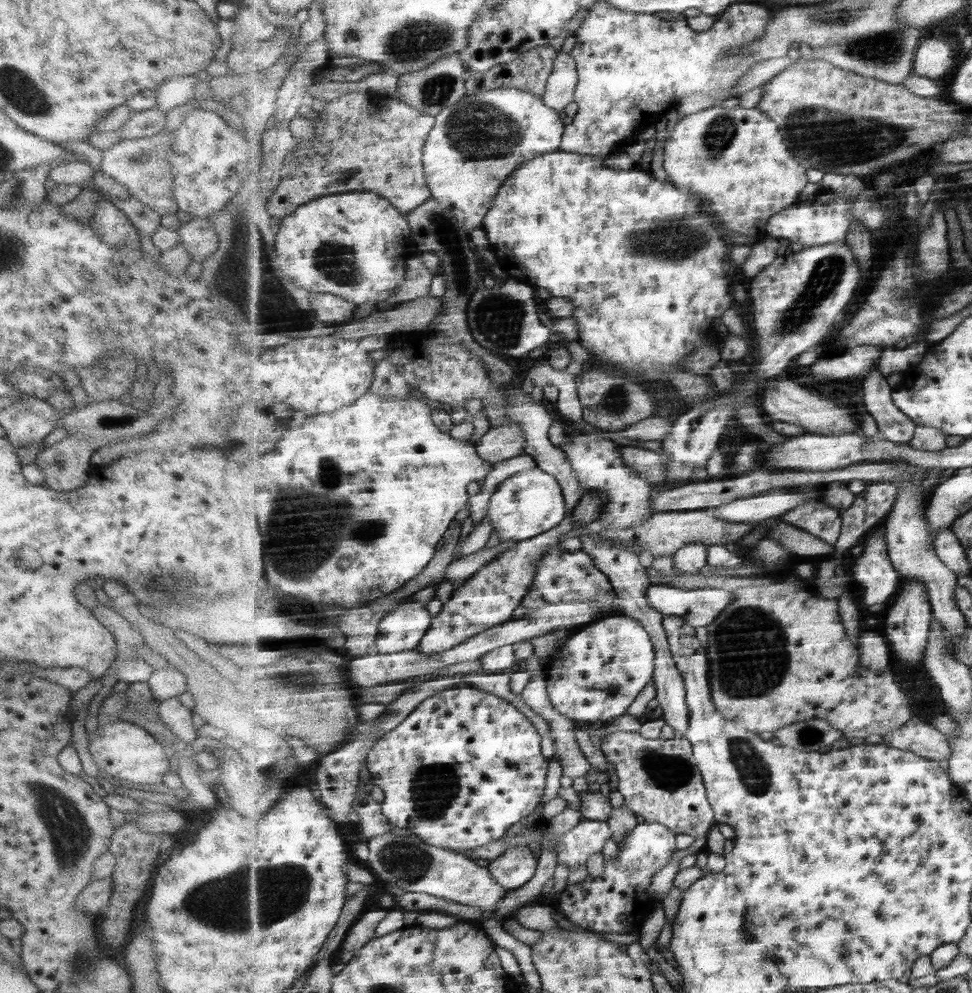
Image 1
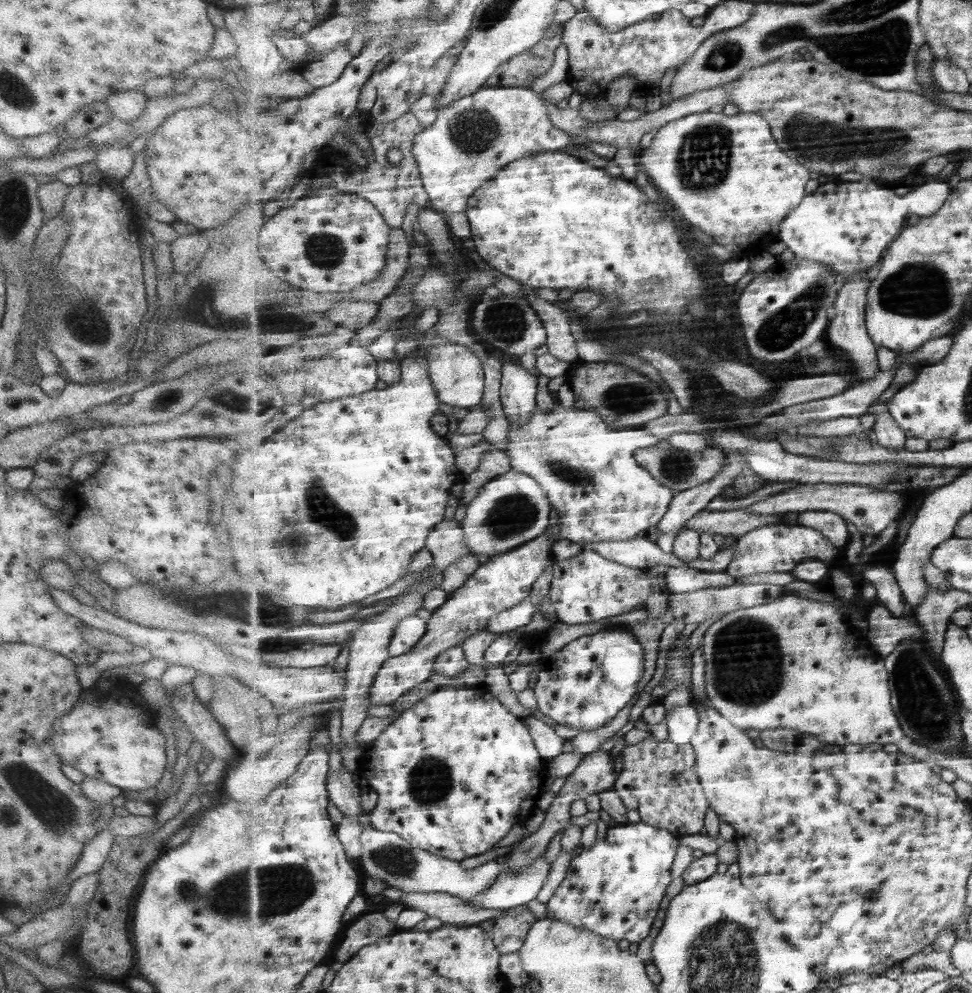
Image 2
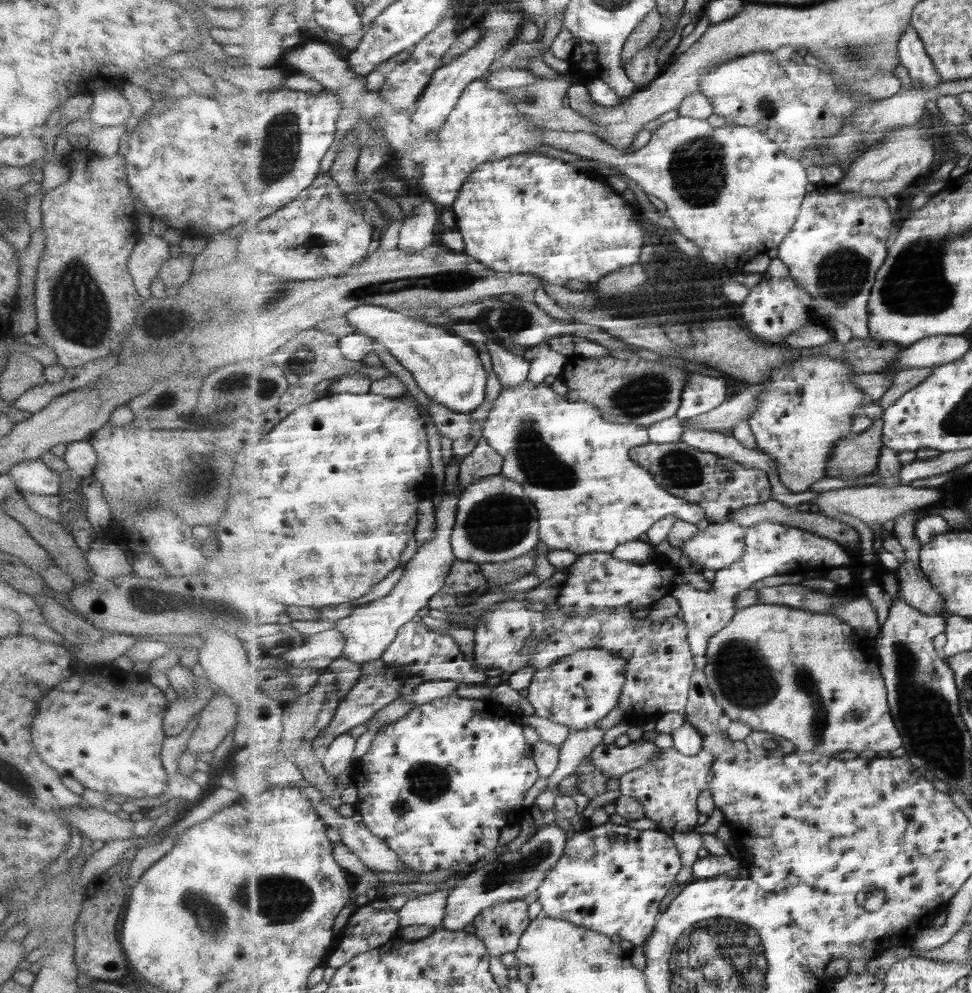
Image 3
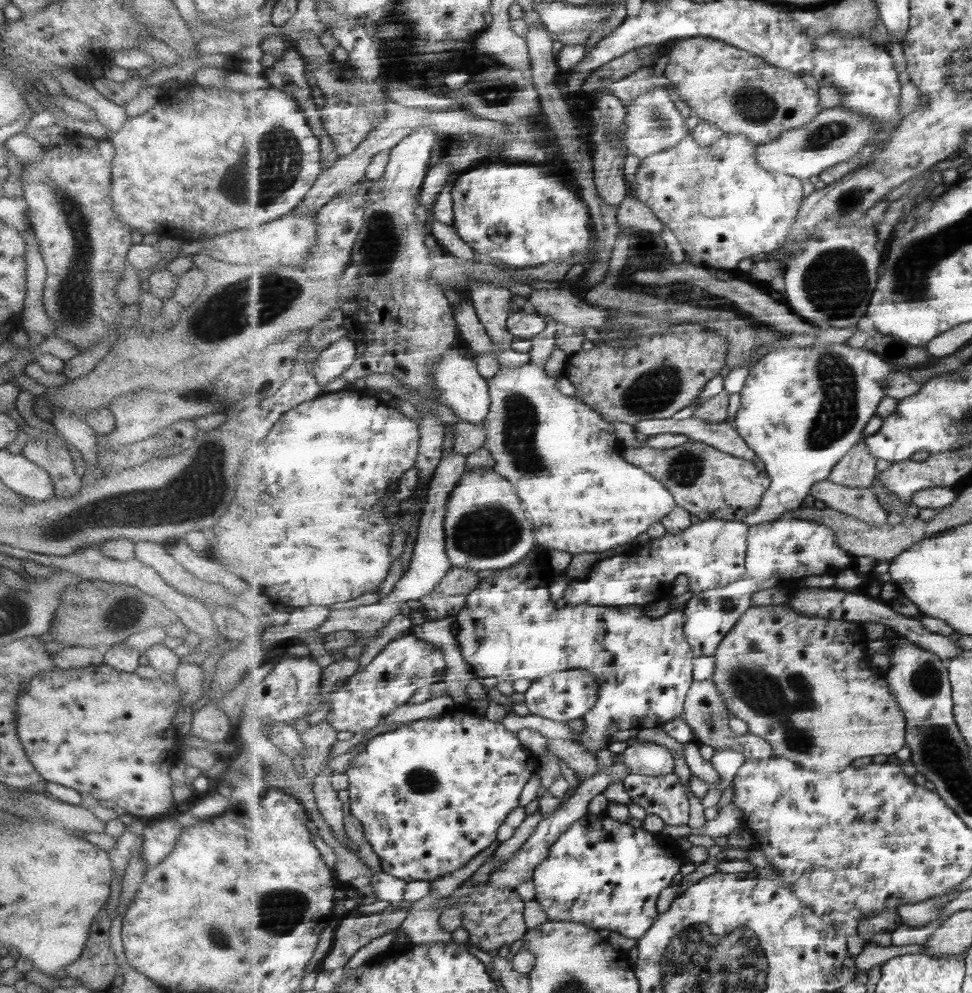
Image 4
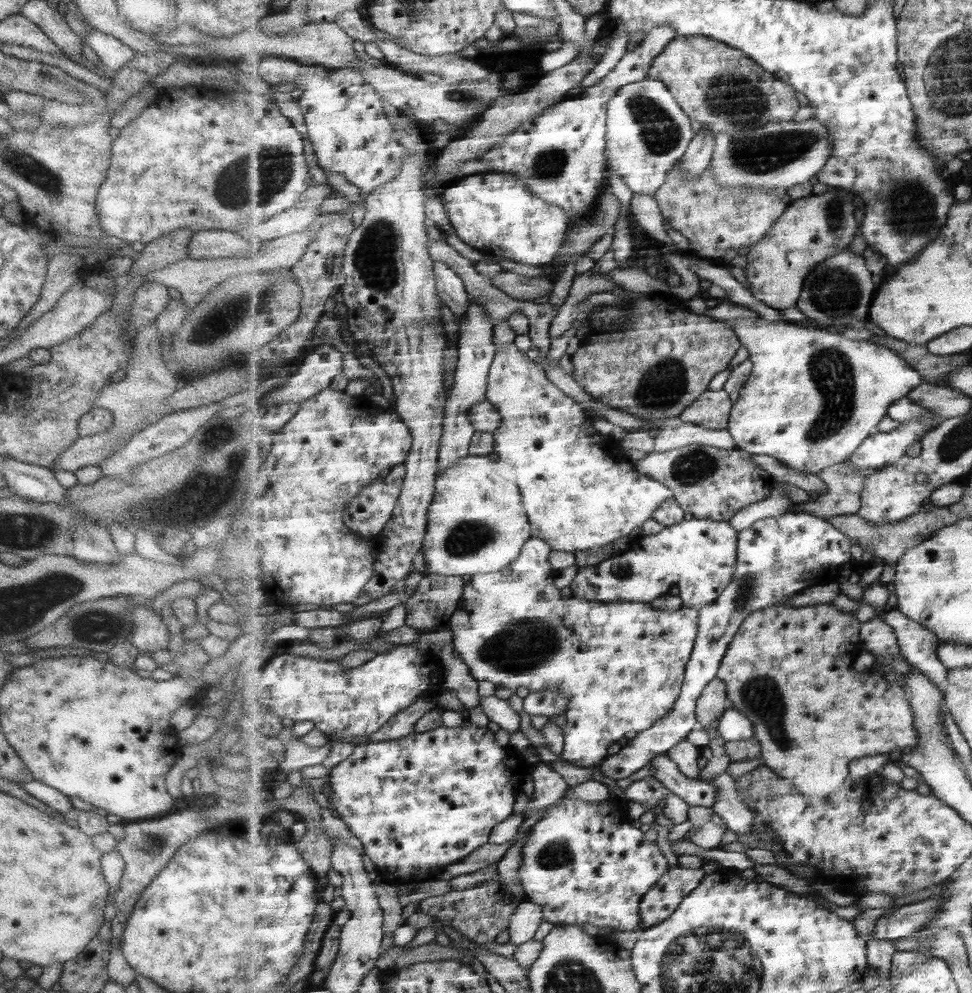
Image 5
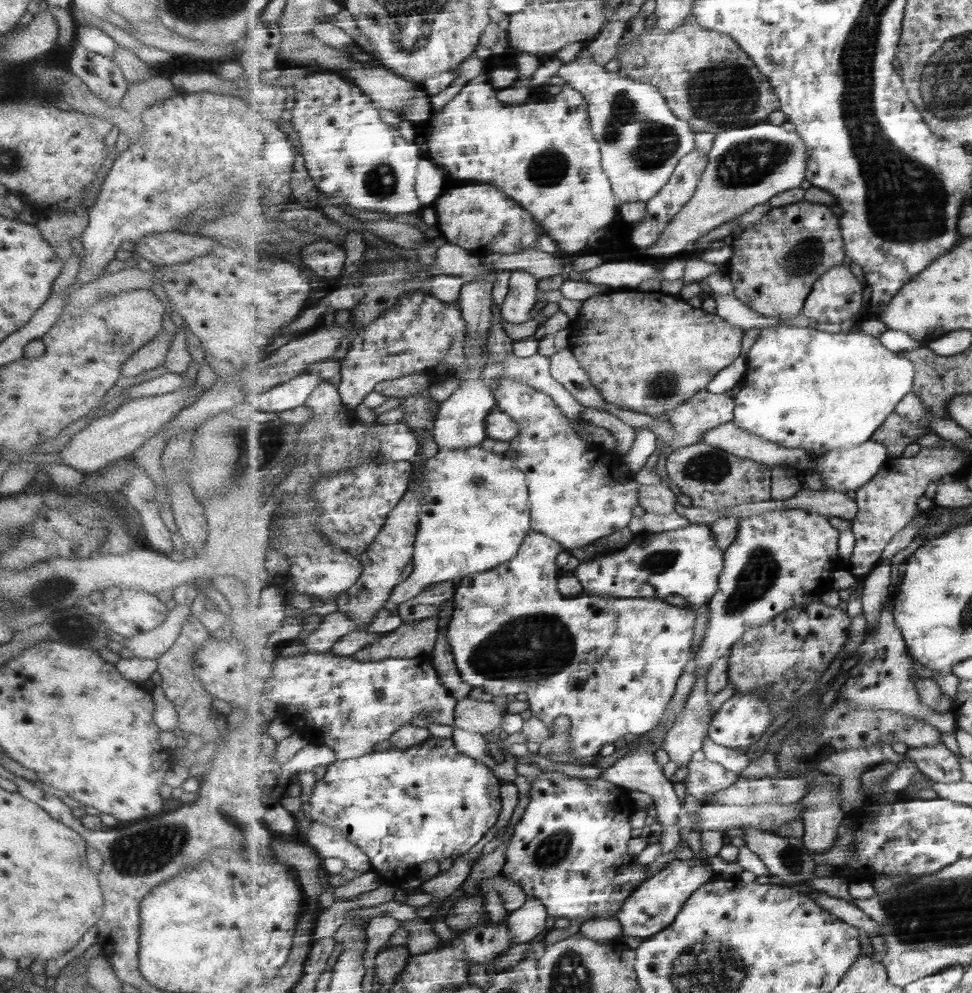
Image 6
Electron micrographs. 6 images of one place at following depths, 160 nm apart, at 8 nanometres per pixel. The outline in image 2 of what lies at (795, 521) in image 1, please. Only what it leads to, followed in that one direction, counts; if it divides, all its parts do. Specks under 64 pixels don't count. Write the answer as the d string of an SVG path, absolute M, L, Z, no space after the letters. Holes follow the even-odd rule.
M833 511L799 513L798 524L818 530L833 546L844 549L850 541L850 530L840 514Z

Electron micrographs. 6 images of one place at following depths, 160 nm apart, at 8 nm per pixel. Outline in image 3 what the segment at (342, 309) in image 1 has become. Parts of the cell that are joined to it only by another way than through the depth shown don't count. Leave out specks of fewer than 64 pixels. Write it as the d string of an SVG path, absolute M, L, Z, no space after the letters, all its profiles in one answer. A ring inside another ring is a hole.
M363 305L348 313L346 319L356 328L355 332L369 335L384 346L406 370L412 373L418 387L434 402L440 402L451 410L465 414L475 412L483 404L488 372L485 370L479 351L460 334L425 324L413 316L409 317L404 313L377 305Z

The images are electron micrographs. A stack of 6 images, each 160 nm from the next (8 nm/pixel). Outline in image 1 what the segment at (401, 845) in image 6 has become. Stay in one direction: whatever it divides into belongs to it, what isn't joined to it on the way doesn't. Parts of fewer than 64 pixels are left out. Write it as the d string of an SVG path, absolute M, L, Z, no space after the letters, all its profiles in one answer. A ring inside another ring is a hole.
M458 684L455 687L443 690L441 694L435 694L421 702L419 707L408 716L408 718L391 732L379 738L376 747L370 752L367 760L367 768L372 775L372 782L384 792L384 801L381 803L383 814L390 820L390 824L399 828L406 828L421 840L431 846L447 848L449 850L471 850L479 848L483 844L495 842L505 838L505 832L513 826L514 822L521 822L527 816L535 812L539 802L545 796L547 788L547 772L549 772L550 759L543 756L541 752L541 734L537 732L535 724L527 718L527 715L513 704L503 698L490 694L488 691L477 689L467 684Z

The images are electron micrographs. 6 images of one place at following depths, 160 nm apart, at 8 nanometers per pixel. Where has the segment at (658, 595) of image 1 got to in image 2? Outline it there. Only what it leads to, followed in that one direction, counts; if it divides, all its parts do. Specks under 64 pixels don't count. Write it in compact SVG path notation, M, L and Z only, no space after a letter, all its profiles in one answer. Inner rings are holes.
M735 583L728 587L701 589L683 594L670 593L668 602L670 602L670 608L674 612L675 620L684 622L689 626L689 624L703 624L705 620L709 620L713 616L729 616L730 613L734 613L736 610L759 606L783 595L787 595L785 586L765 583Z

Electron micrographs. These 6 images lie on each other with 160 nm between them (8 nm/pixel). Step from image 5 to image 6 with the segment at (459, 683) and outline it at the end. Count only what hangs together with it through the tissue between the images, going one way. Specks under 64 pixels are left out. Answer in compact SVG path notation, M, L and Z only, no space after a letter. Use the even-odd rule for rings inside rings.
M463 698L456 707L453 727L481 735L491 733L495 728L501 729L505 713L504 708L499 708L491 702Z

